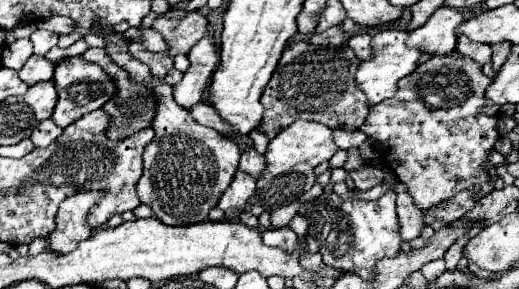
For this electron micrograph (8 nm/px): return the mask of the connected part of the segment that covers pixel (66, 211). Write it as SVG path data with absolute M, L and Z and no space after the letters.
M88 190L66 198L56 214L56 230L50 234L48 250L58 250L64 254L74 250L80 240L90 238L92 228L88 224L88 214L104 194L104 190Z

